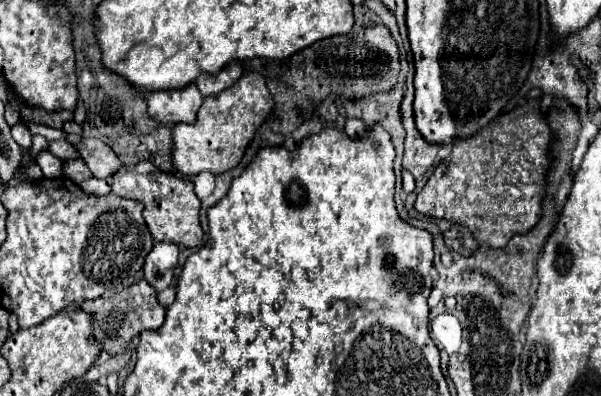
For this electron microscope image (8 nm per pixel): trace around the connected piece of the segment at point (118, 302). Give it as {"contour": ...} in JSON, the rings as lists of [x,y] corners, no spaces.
{"contour":[[[140,280],[114,296],[86,300],[80,304],[80,308],[84,308],[94,316],[94,338],[102,344],[104,352],[110,352],[110,354],[122,354],[142,330],[160,328],[166,318],[166,306],[158,302],[156,290],[150,284],[146,284],[146,280]]]}

